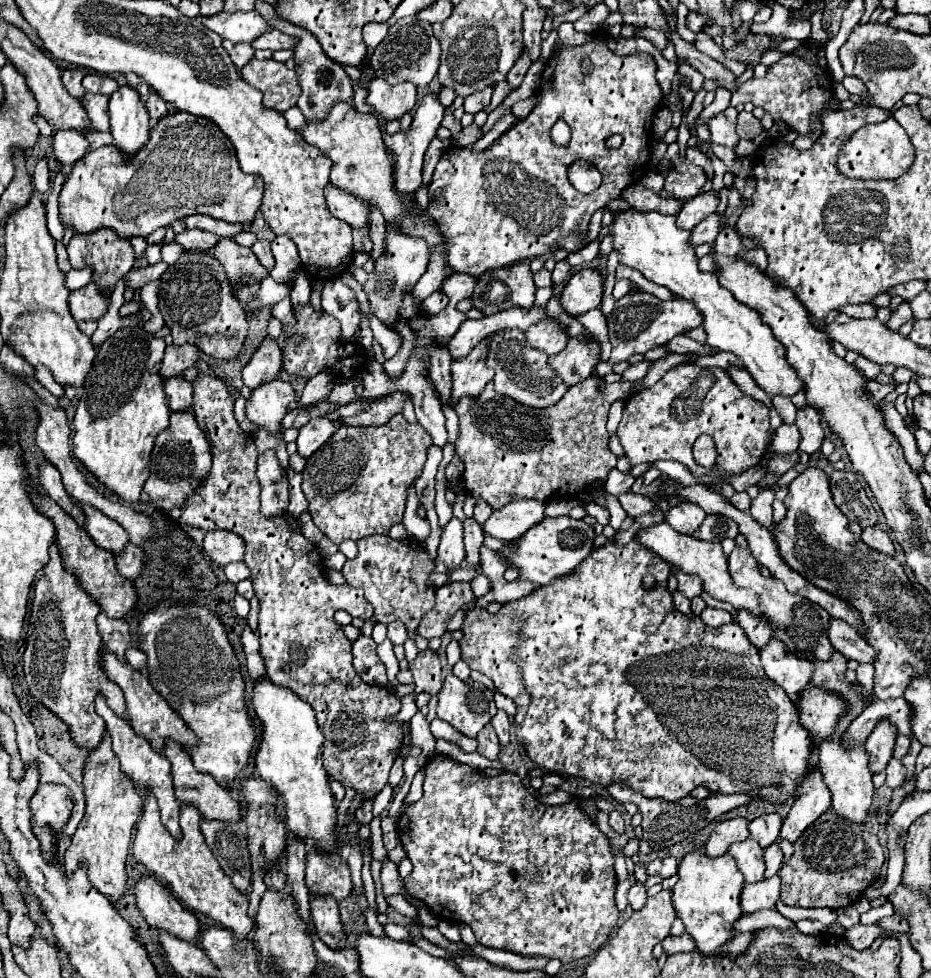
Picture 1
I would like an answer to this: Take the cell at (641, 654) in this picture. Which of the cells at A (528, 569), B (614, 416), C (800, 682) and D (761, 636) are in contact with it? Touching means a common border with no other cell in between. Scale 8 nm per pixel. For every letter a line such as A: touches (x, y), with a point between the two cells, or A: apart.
A: touches (568, 573)
B: apart
C: touches (773, 679)
D: touches (746, 636)

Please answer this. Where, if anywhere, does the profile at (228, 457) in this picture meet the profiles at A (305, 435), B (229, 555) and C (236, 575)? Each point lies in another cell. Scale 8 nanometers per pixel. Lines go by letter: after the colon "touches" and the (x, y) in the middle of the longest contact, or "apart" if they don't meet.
A: apart
B: touches (235, 533)
C: touches (247, 567)

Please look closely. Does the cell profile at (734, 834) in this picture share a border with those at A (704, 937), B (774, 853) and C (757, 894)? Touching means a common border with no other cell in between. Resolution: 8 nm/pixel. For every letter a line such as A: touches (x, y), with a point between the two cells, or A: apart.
A: touches (712, 857)
B: apart
C: apart

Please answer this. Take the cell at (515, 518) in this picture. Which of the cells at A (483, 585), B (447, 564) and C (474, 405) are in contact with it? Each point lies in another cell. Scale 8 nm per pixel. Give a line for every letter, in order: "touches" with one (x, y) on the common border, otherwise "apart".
A: apart
B: apart
C: touches (520, 499)

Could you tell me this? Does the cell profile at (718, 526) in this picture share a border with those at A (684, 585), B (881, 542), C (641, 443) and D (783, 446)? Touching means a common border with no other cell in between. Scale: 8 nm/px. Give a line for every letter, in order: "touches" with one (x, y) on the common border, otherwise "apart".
A: apart
B: apart
C: apart
D: apart

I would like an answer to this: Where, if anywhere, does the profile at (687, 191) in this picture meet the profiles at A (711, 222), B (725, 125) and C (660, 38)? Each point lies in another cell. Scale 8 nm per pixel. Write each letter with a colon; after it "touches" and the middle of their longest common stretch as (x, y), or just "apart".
A: apart
B: apart
C: apart

